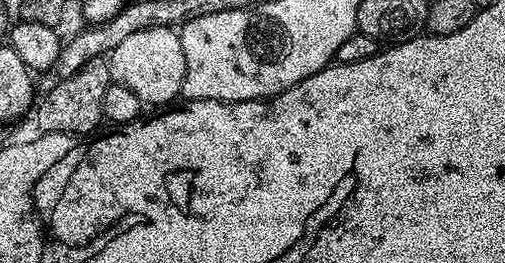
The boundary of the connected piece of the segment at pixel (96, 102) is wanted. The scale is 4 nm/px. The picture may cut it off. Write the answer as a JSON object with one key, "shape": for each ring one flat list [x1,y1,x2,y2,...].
{"shape":[[104,57,93,58,83,64,79,72,58,80,52,88,40,95,36,103,38,131,41,134,92,135,100,127,97,125,102,125,103,95,107,93,110,84,109,63]]}

